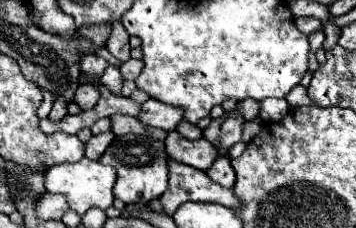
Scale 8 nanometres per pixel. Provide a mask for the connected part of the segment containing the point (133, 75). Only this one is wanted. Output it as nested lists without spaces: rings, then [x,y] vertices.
[[[128,59],[128,61],[120,67],[120,73],[122,73],[124,79],[136,81],[138,75],[140,75],[140,71],[142,71],[142,67],[144,67],[142,61],[138,61],[138,59]]]

